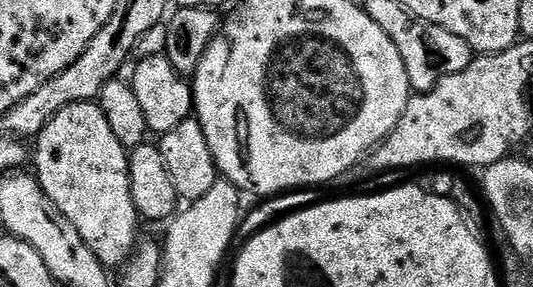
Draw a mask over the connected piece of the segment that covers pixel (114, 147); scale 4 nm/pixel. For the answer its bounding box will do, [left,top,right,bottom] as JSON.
[31,101,138,271]

